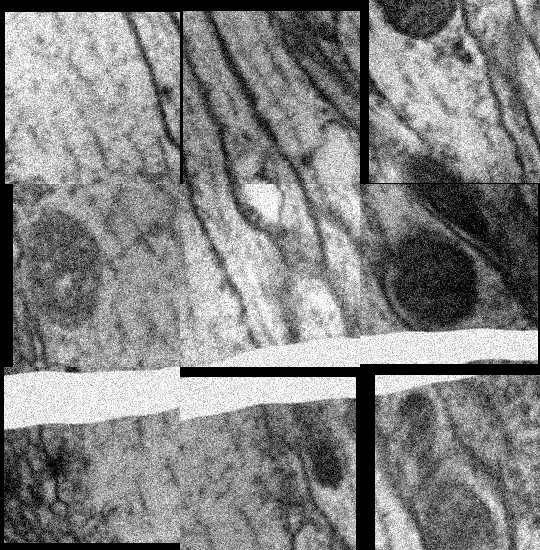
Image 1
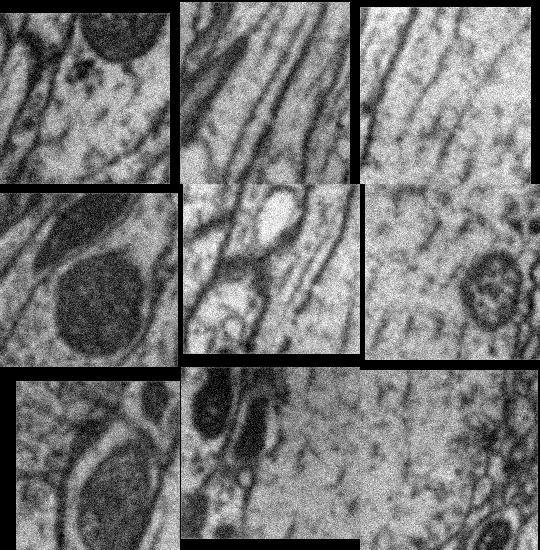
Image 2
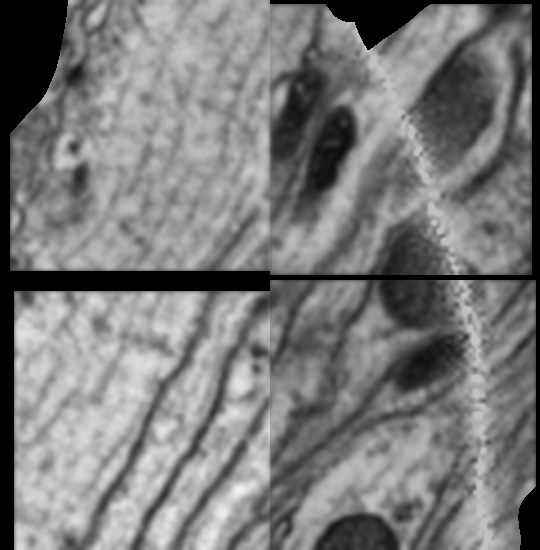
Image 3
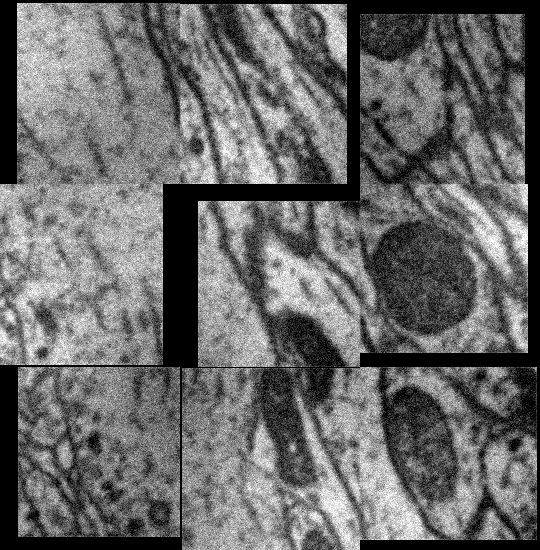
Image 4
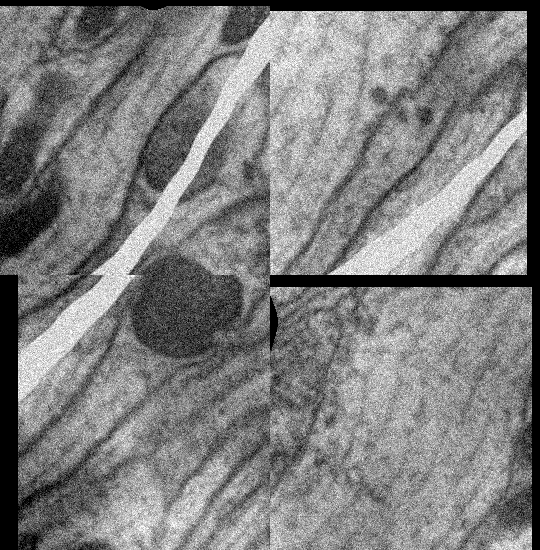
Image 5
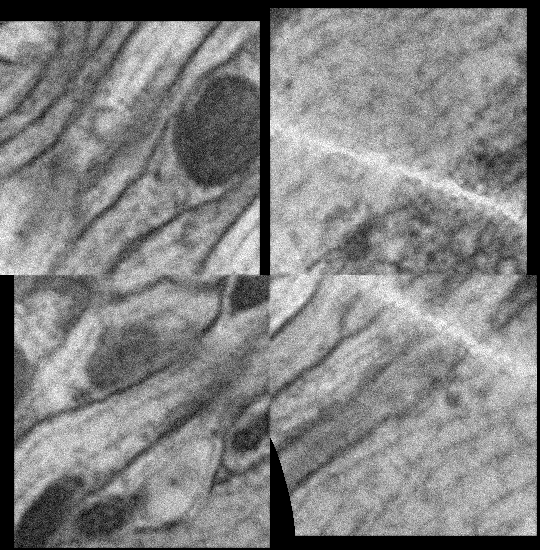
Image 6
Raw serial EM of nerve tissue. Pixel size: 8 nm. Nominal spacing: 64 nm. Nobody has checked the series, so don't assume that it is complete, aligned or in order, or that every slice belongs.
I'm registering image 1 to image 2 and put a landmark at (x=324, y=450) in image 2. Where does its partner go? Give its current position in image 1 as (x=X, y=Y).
(x=212, y=492)

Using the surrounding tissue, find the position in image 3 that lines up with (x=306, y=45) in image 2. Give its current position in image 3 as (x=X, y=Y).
(x=199, y=502)

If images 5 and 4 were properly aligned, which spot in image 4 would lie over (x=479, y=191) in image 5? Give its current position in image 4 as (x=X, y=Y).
(x=246, y=96)

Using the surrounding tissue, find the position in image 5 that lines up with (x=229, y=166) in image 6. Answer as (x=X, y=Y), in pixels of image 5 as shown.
(x=149, y=300)

